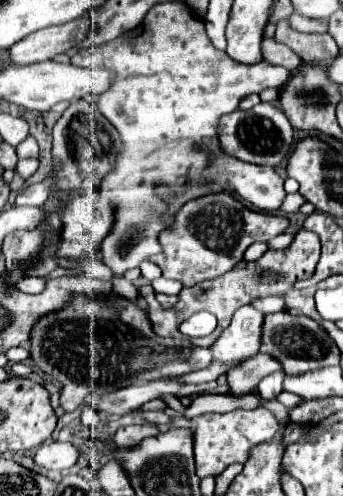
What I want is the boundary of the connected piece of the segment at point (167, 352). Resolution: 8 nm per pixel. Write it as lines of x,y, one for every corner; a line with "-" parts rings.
77,295
61,311
41,317
33,327
29,351
31,363
61,383
61,407
65,413
75,411
85,389
93,393
97,377
101,377
101,393
111,393
127,385
183,375
211,365
209,349
201,349
189,339
165,339
155,335
147,311
117,295
97,299

